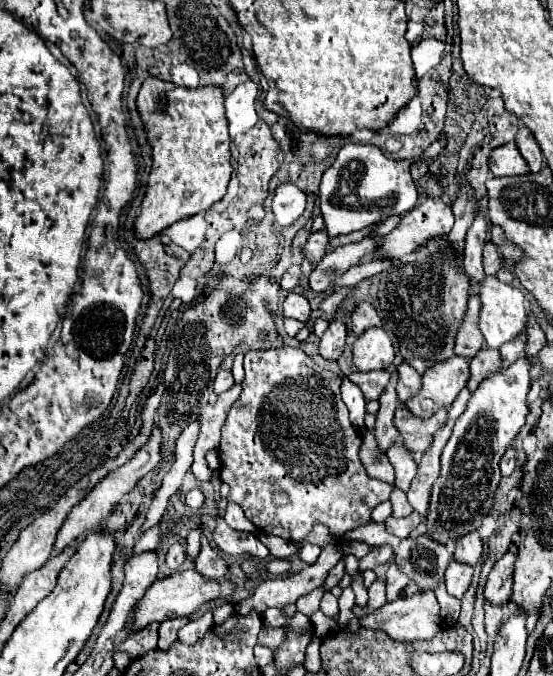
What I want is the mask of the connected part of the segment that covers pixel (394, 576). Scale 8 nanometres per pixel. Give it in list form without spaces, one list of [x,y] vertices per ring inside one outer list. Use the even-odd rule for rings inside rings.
[[[391,564],[389,572],[387,572],[387,602],[397,600],[399,594],[401,594],[401,590],[407,586],[407,582],[409,580],[405,578],[405,574],[401,574],[395,564]]]

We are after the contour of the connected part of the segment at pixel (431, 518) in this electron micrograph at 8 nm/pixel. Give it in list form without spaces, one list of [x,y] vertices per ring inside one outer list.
[[[519,358],[507,370],[487,376],[479,388],[471,394],[467,410],[457,420],[451,438],[441,454],[441,474],[433,484],[431,502],[425,516],[429,534],[441,538],[443,544],[457,540],[461,534],[475,532],[481,520],[493,508],[493,496],[501,480],[499,460],[507,446],[513,444],[527,416],[527,392],[529,392],[531,362]]]

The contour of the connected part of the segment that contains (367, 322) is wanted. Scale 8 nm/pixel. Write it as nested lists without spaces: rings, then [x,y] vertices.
[[[363,302],[363,304],[359,304],[355,310],[353,310],[353,318],[351,318],[351,328],[353,328],[353,332],[357,334],[357,336],[361,336],[367,328],[373,328],[373,326],[383,326],[383,320],[381,320],[381,316],[377,314],[377,310],[371,306],[371,304],[367,304],[367,302]]]

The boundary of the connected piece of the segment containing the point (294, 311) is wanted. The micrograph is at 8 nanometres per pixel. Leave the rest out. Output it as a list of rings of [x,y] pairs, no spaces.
[[[289,292],[287,298],[283,300],[283,316],[295,318],[295,320],[301,320],[301,322],[309,322],[309,318],[311,318],[309,300],[303,294]]]

